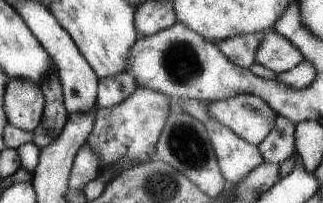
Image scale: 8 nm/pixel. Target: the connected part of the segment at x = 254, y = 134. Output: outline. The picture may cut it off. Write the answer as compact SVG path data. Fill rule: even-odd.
M239 94L223 101L208 102L207 113L229 127L247 143L258 146L275 127L277 113L260 97Z

